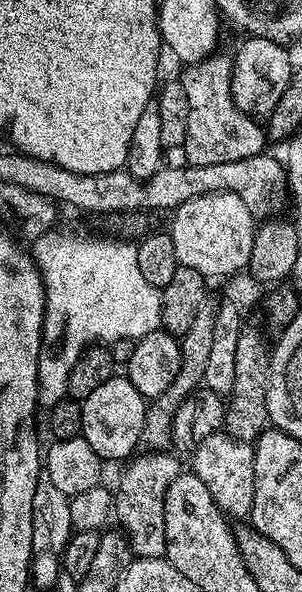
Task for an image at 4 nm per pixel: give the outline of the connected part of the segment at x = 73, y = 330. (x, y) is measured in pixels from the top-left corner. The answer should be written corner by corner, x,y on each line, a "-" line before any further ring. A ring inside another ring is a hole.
60,231
42,234
30,244
30,255
44,278
44,337
38,358
38,404
44,410
68,396
70,370
85,348
118,338
140,341
160,324
160,292
142,278
133,241
91,240
88,236

